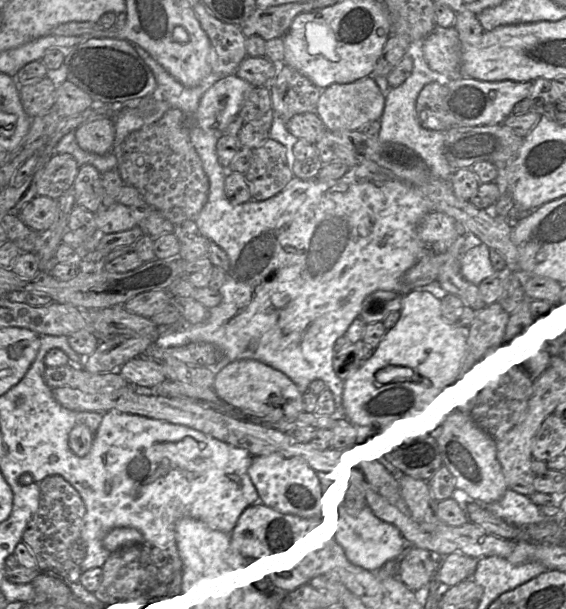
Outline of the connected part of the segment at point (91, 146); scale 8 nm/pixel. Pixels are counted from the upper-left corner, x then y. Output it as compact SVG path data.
M101 118L86 122L75 130L78 145L84 151L104 155L112 151L115 139L113 119Z

